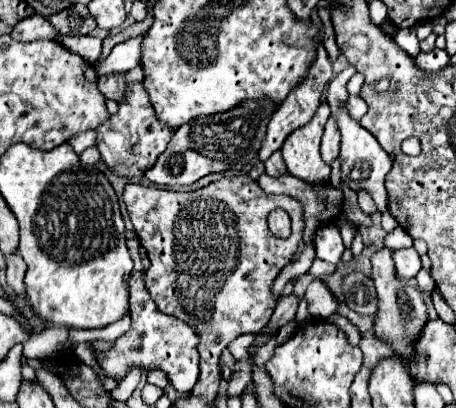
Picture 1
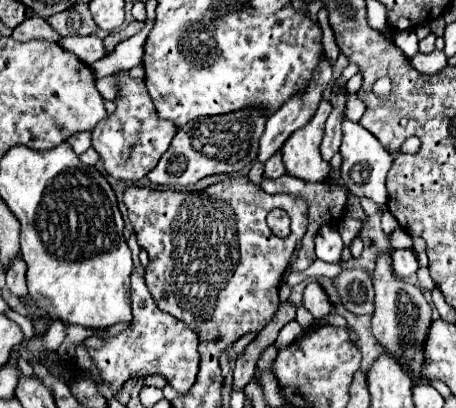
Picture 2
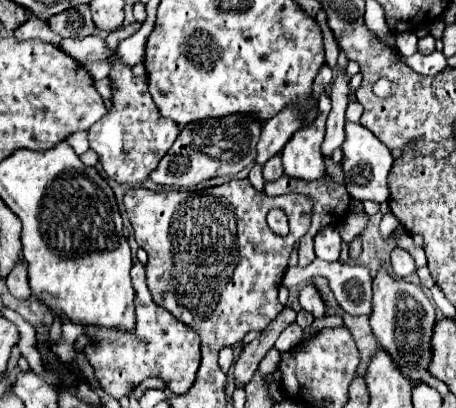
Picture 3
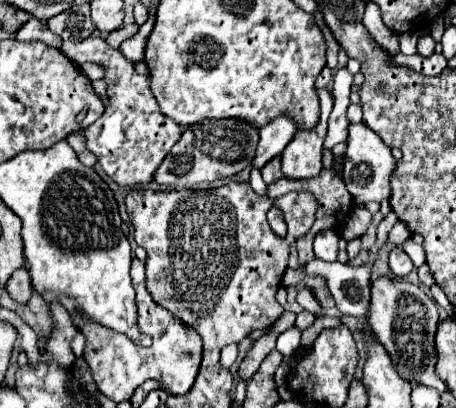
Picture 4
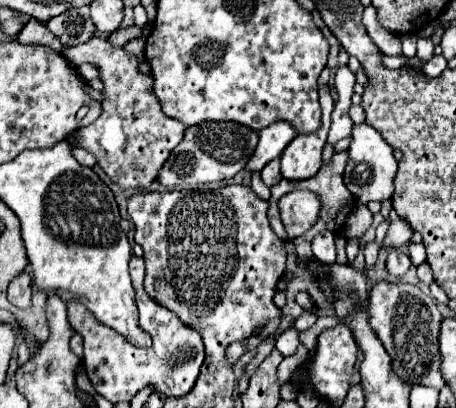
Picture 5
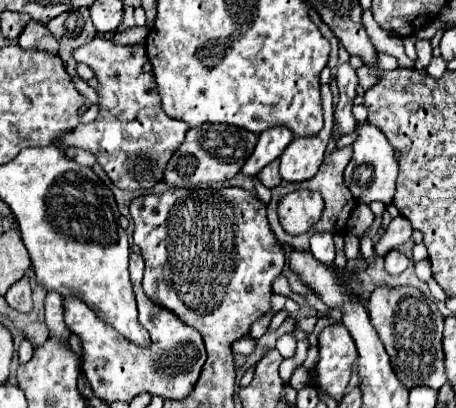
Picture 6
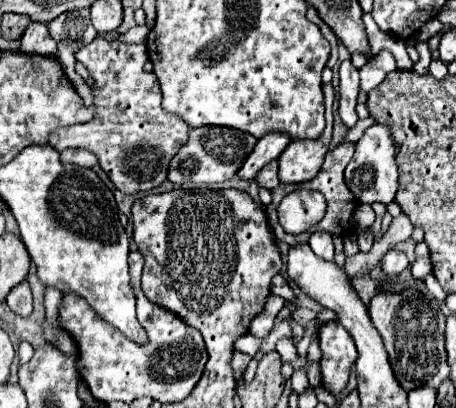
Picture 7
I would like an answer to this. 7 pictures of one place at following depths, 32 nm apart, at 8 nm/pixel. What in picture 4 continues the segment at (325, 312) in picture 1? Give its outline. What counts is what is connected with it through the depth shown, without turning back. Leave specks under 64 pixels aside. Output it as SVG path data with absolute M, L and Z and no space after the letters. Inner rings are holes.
M300 288L300 292L298 292L298 298L296 298L296 302L304 308L304 310L308 310L308 312L312 312L314 316L320 316L322 314L322 306L320 306L320 302L318 302L318 298L314 296L314 292L312 292L312 288Z

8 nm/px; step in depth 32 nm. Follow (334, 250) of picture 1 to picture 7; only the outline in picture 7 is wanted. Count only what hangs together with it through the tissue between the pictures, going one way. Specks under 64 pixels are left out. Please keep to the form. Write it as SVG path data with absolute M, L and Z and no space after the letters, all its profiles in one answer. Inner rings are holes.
M312 232L310 236L310 248L312 252L322 260L334 260L334 244L332 234L328 232Z

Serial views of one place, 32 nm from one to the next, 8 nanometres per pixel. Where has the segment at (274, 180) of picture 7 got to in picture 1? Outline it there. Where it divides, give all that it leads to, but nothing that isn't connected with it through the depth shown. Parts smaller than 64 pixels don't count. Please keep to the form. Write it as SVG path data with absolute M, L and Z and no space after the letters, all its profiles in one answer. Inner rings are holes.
M276 150L276 152L274 152L274 154L264 162L264 166L266 166L266 172L268 172L270 176L286 174L286 164L284 164L284 160L282 160L280 150Z

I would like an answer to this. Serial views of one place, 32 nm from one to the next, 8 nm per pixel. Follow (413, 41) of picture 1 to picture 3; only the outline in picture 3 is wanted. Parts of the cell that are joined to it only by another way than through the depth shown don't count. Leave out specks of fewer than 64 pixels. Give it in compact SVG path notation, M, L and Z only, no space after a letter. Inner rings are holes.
M400 32L396 34L396 46L402 56L412 56L418 52L418 38L414 32Z

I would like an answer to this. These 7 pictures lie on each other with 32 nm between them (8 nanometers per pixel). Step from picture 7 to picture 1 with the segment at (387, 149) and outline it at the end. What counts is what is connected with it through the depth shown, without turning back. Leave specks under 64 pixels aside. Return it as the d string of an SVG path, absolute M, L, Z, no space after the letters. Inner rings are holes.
M348 66L344 72L340 72L330 84L328 84L328 90L326 90L326 102L332 110L332 118L336 120L338 124L338 130L342 134L342 142L340 142L340 154L338 154L338 160L340 160L340 168L342 168L342 182L346 186L350 186L352 190L360 192L360 190L368 190L376 202L376 208L378 212L386 212L388 210L388 194L386 194L386 188L384 188L384 176L390 172L390 166L392 166L392 160L390 156L382 150L382 146L378 144L378 140L358 122L354 120L350 114L348 114L348 108L346 108L346 102L348 102L348 90L346 90L346 82L350 80L350 76L354 74L356 70L352 66Z

